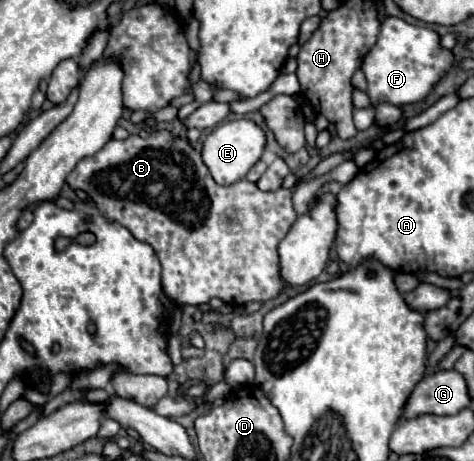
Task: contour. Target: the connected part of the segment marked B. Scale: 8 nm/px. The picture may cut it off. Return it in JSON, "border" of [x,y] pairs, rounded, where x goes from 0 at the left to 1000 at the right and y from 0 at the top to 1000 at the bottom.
{"border":[[[319,284],[314,297],[293,297],[293,293],[272,293],[268,302],[259,306],[247,306],[247,302],[234,302],[213,328],[205,328],[200,336],[192,341],[179,341],[171,345],[158,367],[146,375],[141,384],[141,397],[150,401],[150,410],[171,410],[179,414],[196,440],[205,445],[205,453],[217,462],[217,471],[234,484],[255,484],[259,492],[268,492],[276,501],[276,510],[289,518],[289,523],[302,523],[302,527],[314,527],[331,553],[331,562],[340,566],[340,618],[344,618],[344,631],[352,636],[352,644],[369,657],[369,662],[432,662],[441,657],[449,644],[462,644],[470,649],[475,657],[483,662],[517,662],[525,653],[563,653],[563,649],[576,649],[584,644],[597,627],[601,627],[601,610],[593,605],[589,597],[589,553],[584,553],[584,527],[605,510],[605,501],[614,497],[614,488],[622,484],[627,466],[618,458],[618,440],[614,440],[614,423],[618,423],[618,410],[584,410],[584,414],[551,414],[538,397],[521,393],[521,388],[508,388],[492,401],[458,401],[441,375],[441,367],[428,358],[428,345],[424,345],[424,332],[411,328],[395,302],[382,302],[382,297],[369,297],[365,289],[357,284]]]}

